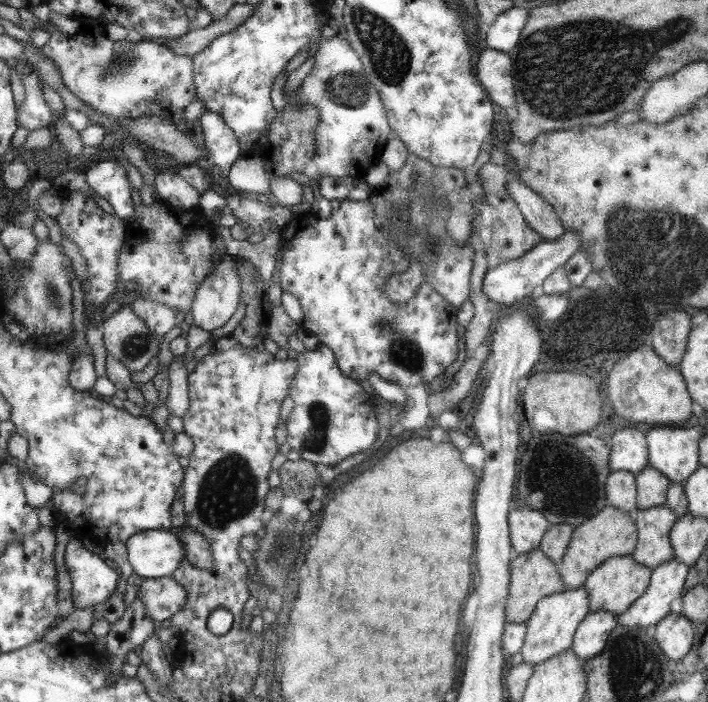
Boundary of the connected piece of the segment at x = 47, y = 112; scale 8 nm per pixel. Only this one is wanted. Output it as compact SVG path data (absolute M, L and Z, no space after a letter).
M28 64L23 68L21 82L25 88L25 98L18 108L19 126L27 131L50 128L54 115L43 99L37 73Z

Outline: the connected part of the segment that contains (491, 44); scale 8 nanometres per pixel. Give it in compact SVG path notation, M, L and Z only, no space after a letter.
M509 8L496 17L485 34L484 46L501 53L511 52L515 42L519 40L519 32L525 24L527 10Z

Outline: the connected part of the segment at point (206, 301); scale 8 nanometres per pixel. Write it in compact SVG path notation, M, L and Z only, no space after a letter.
M224 253L211 274L195 288L190 309L192 324L208 333L223 326L240 302L240 286L233 257Z

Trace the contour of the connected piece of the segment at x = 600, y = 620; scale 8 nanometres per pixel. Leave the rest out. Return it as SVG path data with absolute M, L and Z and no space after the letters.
M589 612L578 624L573 646L569 649L579 660L585 661L599 655L617 624L618 616L613 612Z

